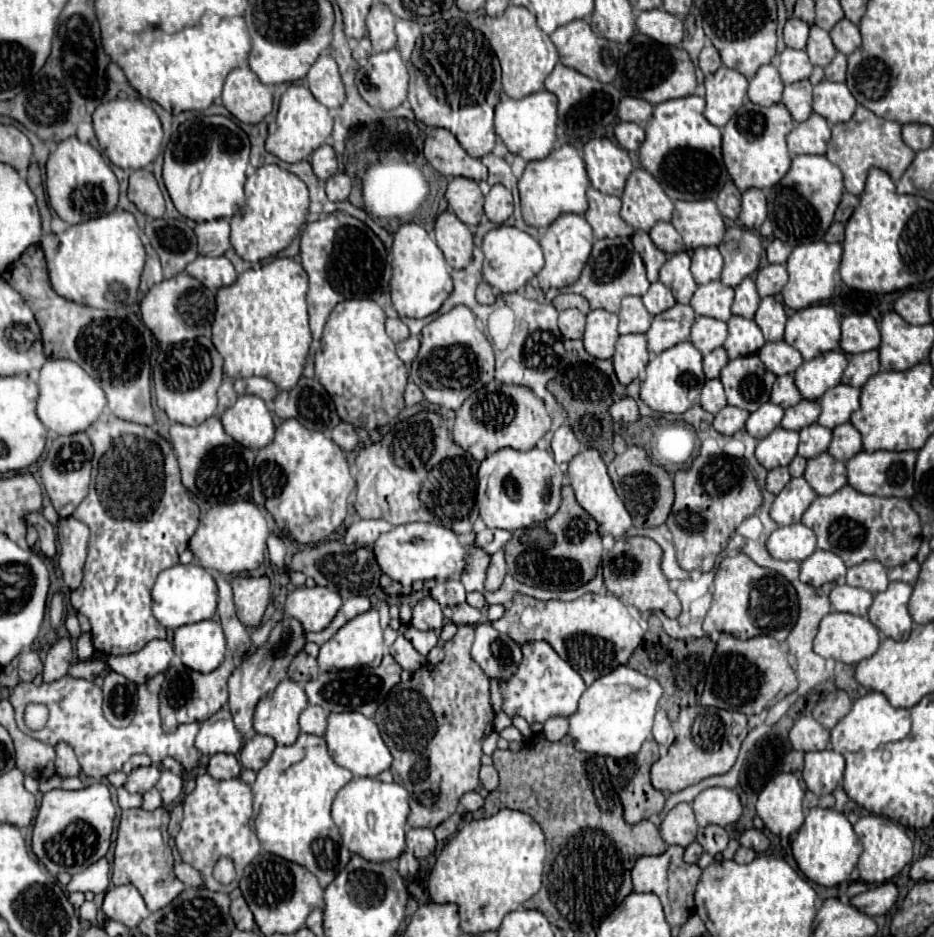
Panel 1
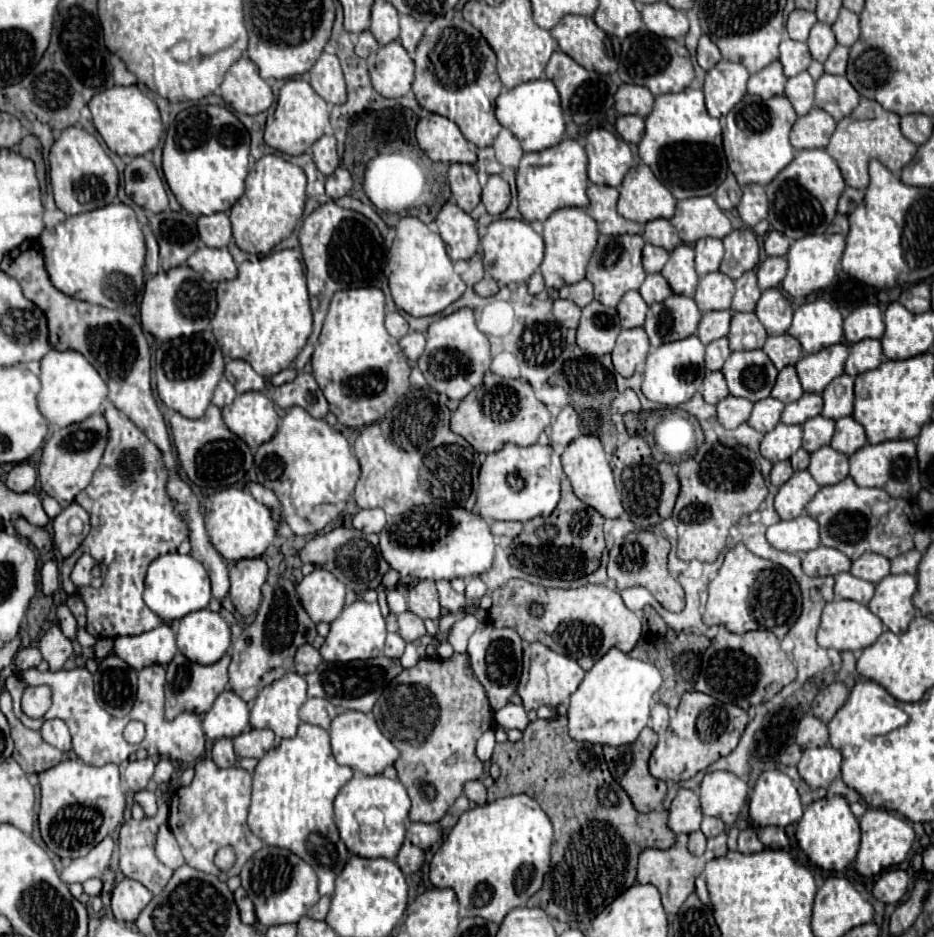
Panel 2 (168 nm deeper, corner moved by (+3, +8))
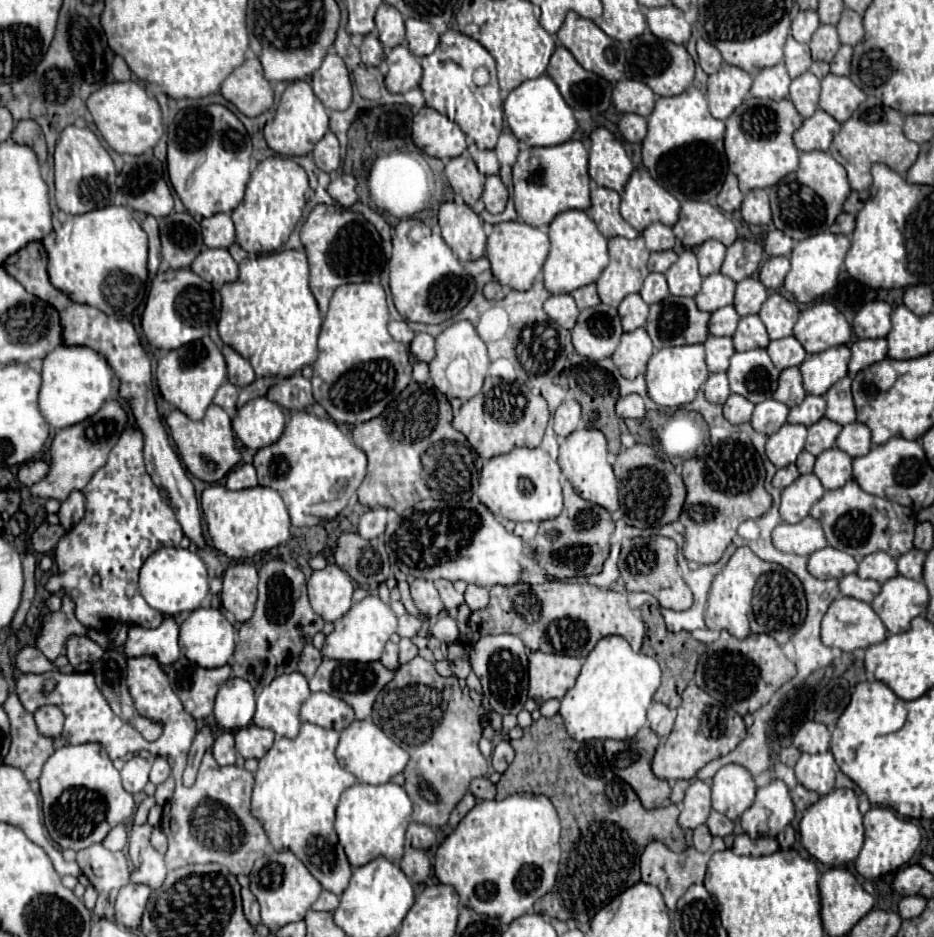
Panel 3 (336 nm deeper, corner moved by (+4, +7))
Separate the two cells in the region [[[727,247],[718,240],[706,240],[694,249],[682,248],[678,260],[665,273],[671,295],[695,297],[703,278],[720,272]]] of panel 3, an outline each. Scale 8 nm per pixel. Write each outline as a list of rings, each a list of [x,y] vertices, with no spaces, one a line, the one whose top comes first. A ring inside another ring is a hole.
[[[706,240],[703,244],[692,249],[699,262],[699,271],[703,278],[720,272],[727,247],[718,240]]]
[[[682,248],[678,260],[665,273],[671,295],[695,297],[700,292],[703,276],[699,271],[699,262],[693,250]]]

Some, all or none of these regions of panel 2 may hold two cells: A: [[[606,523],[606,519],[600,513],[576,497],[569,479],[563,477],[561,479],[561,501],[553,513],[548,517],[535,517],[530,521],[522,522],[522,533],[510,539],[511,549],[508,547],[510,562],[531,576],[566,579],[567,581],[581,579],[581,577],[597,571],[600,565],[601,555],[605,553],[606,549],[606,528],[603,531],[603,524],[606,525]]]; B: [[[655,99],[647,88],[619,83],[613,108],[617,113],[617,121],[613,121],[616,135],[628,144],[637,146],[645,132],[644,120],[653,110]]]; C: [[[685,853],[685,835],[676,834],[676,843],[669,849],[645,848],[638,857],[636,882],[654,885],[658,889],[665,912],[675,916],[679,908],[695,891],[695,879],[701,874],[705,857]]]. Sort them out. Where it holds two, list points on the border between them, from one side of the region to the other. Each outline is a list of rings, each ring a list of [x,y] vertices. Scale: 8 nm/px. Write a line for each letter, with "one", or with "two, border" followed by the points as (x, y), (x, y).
A: one
B: two, border (617, 114), (636, 114), (643, 120)
C: one

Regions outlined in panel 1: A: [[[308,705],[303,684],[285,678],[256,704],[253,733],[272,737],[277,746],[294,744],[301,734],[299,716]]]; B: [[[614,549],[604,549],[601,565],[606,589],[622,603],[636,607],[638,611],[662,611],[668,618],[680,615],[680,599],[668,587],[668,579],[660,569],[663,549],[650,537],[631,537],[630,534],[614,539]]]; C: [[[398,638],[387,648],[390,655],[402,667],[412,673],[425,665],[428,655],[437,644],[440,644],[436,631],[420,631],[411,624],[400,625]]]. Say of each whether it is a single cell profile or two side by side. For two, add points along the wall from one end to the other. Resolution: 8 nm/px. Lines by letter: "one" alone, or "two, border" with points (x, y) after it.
A: one
B: one
C: two, border (400, 634), (413, 646), (425, 656)

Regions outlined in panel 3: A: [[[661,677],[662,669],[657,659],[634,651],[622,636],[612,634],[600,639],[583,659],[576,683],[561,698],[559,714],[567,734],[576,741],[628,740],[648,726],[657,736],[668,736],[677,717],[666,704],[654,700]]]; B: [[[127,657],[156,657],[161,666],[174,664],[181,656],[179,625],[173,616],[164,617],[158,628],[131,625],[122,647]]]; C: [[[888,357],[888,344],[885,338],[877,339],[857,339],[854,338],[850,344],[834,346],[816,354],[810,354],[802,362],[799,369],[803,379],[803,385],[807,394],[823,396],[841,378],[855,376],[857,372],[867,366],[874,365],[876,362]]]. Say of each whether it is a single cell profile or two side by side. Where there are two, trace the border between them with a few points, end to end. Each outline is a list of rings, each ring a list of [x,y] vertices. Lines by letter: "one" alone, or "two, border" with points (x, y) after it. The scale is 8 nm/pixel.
A: two, border (655, 701), (647, 710), (647, 723), (650, 727)
B: one
C: two, border (850, 344), (850, 359), (847, 364), (848, 373)

